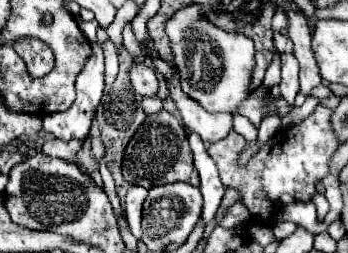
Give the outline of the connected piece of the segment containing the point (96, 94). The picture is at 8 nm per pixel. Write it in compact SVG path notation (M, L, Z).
M92 43L92 55L90 55L90 59L86 61L84 69L80 71L80 75L76 79L76 101L62 113L44 115L42 117L42 129L46 133L52 133L58 139L64 139L64 141L68 141L68 139L86 139L88 133L90 133L94 115L98 111L102 91L104 91L104 55L102 55L102 49L96 43Z

